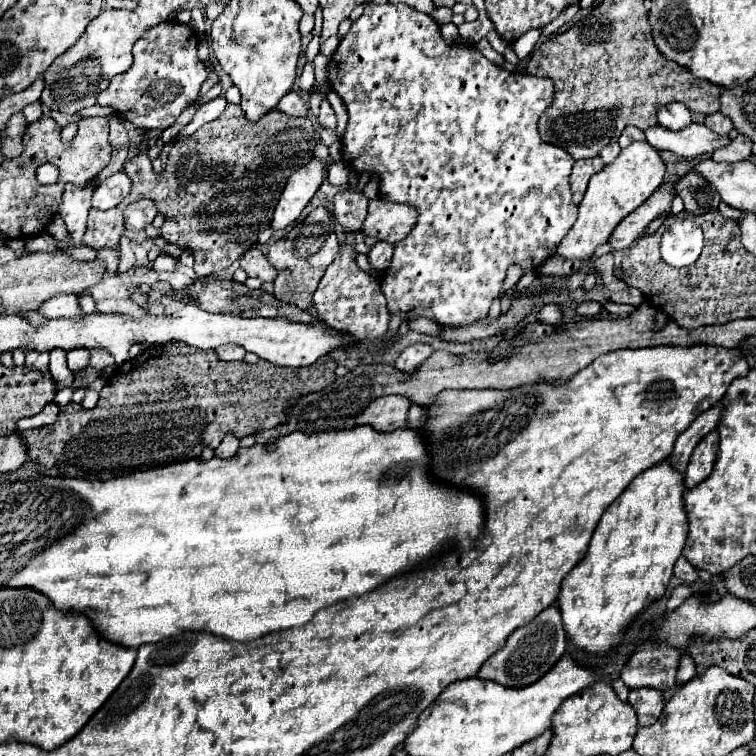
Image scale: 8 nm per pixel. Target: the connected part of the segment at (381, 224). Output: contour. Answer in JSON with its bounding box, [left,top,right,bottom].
[361,198,417,244]

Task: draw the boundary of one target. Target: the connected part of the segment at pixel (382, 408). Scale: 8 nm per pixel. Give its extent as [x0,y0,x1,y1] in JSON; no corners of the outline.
[357,394,409,432]

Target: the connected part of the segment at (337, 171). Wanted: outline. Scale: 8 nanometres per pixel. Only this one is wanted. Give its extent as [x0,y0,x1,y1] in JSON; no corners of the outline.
[329,162,349,186]

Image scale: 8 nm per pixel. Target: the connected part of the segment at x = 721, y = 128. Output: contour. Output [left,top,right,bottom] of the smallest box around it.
[705,112,733,136]

